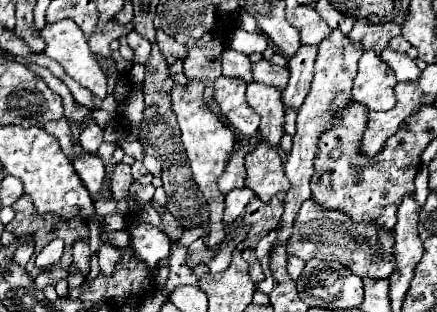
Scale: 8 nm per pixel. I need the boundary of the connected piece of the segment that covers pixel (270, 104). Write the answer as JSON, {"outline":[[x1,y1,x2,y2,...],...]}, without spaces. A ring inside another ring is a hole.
{"outline":[[252,82,246,88,246,100,250,108,262,118,258,128,260,136,276,148,284,134,284,108,280,102,280,92,274,86]]}

